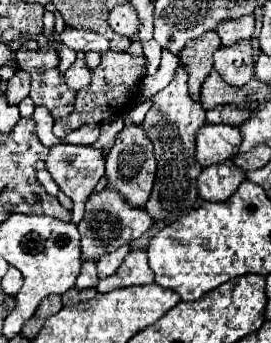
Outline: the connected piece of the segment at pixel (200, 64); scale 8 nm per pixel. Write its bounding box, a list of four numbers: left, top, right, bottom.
[179,31,221,101]

